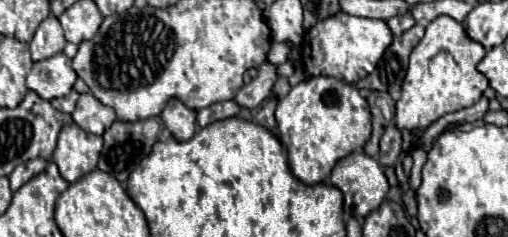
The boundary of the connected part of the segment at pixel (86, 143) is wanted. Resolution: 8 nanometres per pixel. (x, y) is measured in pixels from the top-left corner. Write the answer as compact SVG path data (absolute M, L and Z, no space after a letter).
M71 124L59 134L53 162L59 166L59 172L67 182L75 182L97 168L101 148L101 136L89 134L77 124Z

